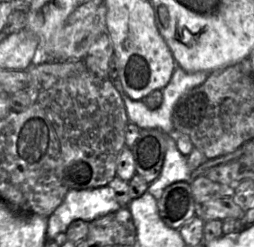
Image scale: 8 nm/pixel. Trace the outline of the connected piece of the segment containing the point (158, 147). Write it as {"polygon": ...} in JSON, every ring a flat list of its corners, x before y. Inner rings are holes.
{"polygon":[[141,129,130,148,135,170,149,185,155,181,162,169,167,148,167,134,159,129]]}

